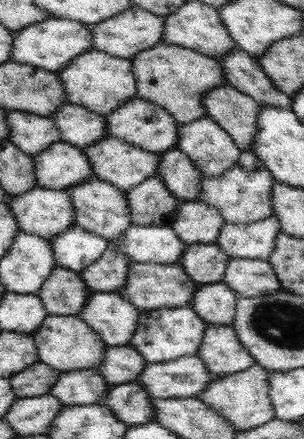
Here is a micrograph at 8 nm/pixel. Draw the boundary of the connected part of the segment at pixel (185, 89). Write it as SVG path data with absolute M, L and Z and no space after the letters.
M158 43L130 60L136 78L136 96L166 109L178 124L208 117L202 97L210 88L228 84L217 59L191 51L186 47Z

